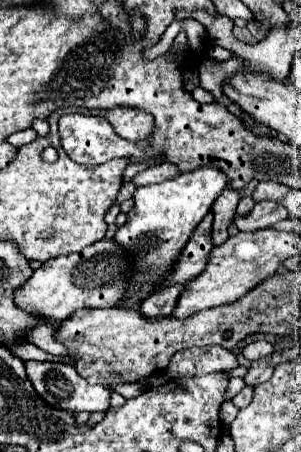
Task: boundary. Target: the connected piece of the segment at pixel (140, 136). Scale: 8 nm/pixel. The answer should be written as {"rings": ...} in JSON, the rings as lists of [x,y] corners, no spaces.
{"rings":[[[127,107],[123,109],[113,109],[113,111],[89,111],[89,109],[81,109],[81,113],[87,115],[97,115],[97,117],[105,117],[111,127],[115,129],[115,133],[131,143],[141,143],[151,139],[153,135],[153,127],[155,121],[149,113],[143,111],[131,111]]]}

